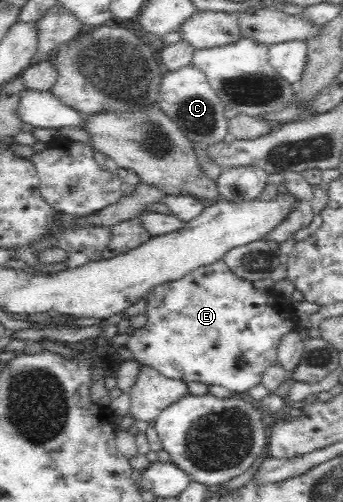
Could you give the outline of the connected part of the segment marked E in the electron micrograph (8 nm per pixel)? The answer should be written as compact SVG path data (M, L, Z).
M222 259L215 261L215 263L210 263L209 265L196 267L193 271L188 271L187 275L183 275L183 277L180 277L179 279L152 287L147 293L142 295L141 299L143 299L144 305L143 317L146 319L145 325L137 331L132 331L132 335L125 346L132 352L133 359L154 367L159 373L162 373L167 377L180 379L185 383L197 381L197 383L205 383L207 386L221 385L221 387L233 391L234 394L243 393L243 391L249 391L249 389L257 387L262 379L263 373L270 367L276 365L278 361L279 344L287 337L287 335L293 335L297 331L297 312L290 305L288 299L284 298L279 292L274 291L273 289L265 291L257 289L253 284L253 281L241 279L238 275L235 275Z

